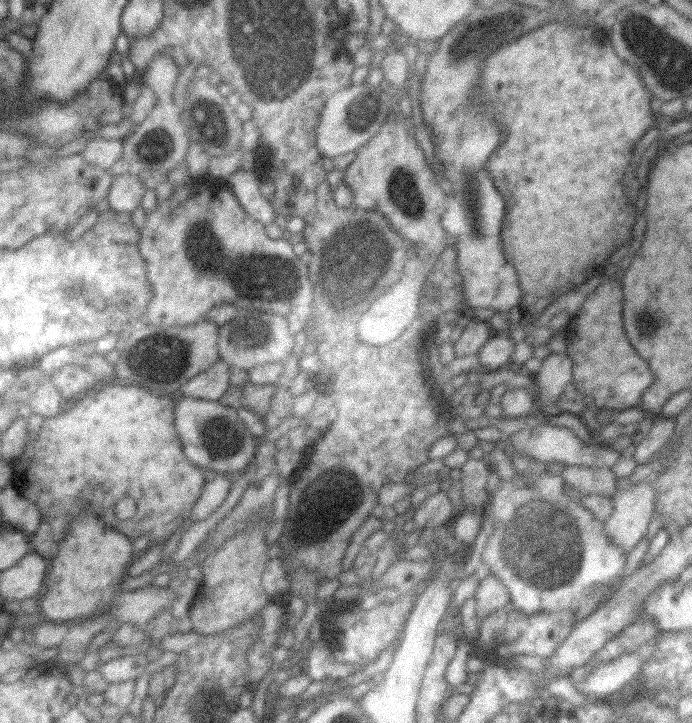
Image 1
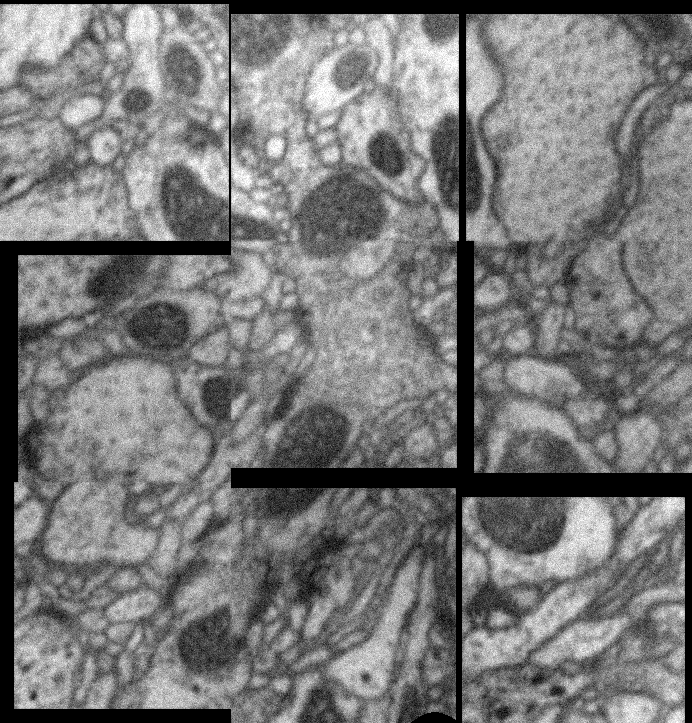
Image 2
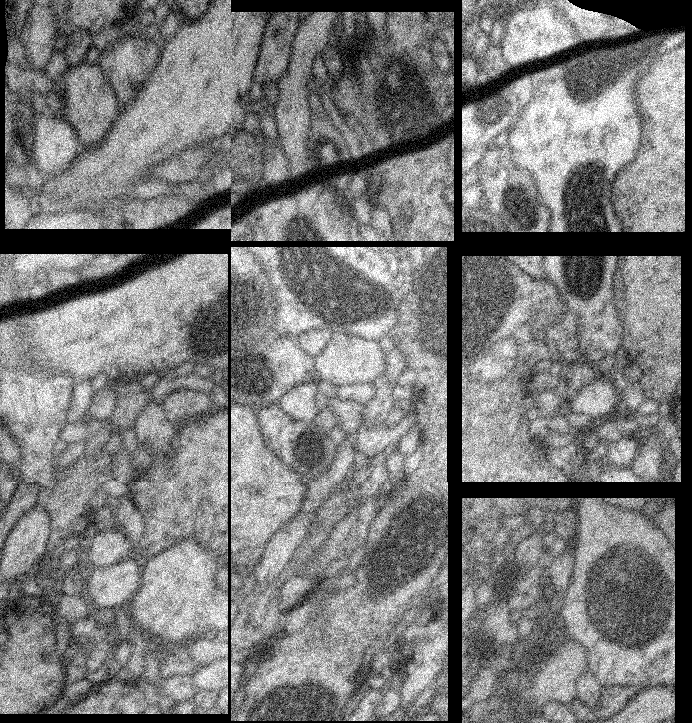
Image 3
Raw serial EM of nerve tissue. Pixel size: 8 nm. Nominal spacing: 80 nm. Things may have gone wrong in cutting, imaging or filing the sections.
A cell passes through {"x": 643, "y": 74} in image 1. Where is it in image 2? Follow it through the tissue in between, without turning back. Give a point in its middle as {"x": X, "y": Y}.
{"x": 444, "y": 81}

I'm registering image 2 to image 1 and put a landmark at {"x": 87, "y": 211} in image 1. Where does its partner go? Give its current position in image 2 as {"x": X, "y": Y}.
{"x": 68, "y": 169}

